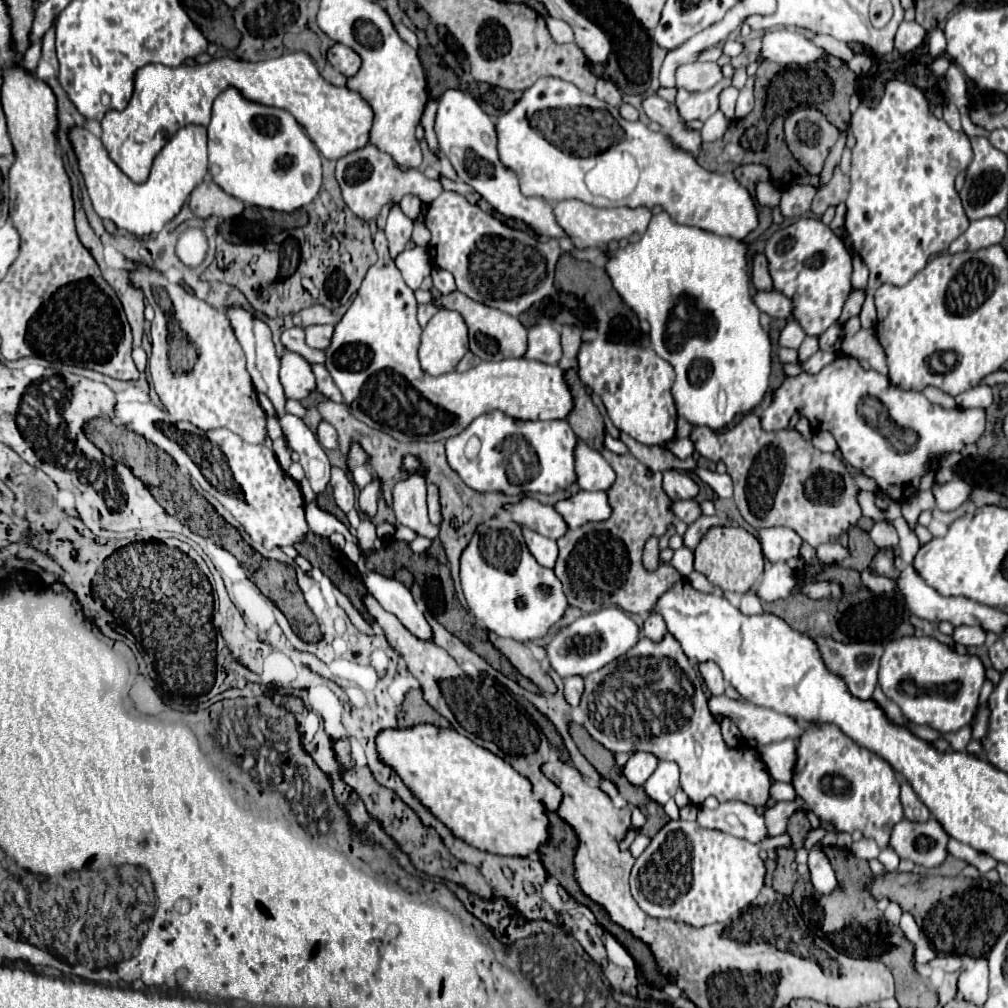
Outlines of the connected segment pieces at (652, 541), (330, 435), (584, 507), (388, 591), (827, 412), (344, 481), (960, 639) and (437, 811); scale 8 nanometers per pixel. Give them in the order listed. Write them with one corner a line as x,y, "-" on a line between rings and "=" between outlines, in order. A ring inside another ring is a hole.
649,538
643,550
643,566
647,570
655,570
659,566
659,546
657,546
657,538
=
321,420
319,426
317,426
317,440
319,440
319,444
323,448
337,448
337,432
335,432
335,428
329,422
=
579,490
577,494
565,500
559,500
553,508
563,516
569,528
577,528
587,522
607,520
611,516
611,508
609,508
605,492
=
369,572
363,576
363,582
369,590
369,594
391,614
395,614
401,624
419,640
431,642
433,630
429,622
425,620
425,614
417,608
409,588
405,588
395,578
385,578
377,572
=
837,354
837,358
827,364
817,374
801,372
797,376
787,376
783,384
773,392
773,400
761,410
761,428
765,432
777,432
787,428
793,414
805,416
813,430
827,430
835,436
837,446
843,454
843,460
859,470
861,474
873,478
877,488
895,502
905,502
919,490
921,478
929,472
929,464
943,454
959,452
967,444
975,444
985,430
985,410
981,408
955,408
945,410
937,404
931,404
923,392
907,392
889,382
887,376
861,368
859,360
853,356
=
333,468
331,470
331,482
333,486
333,496
335,496
335,504
347,514
353,508
355,496
353,496
353,482
349,480
349,476
341,470
341,468
=
957,626
953,640
963,646
981,646
985,642
985,630
981,630
979,626
=
421,724
381,730
377,754
455,838
503,856
527,856
539,850
539,826
547,826
547,816
545,806
533,796
529,780
453,728

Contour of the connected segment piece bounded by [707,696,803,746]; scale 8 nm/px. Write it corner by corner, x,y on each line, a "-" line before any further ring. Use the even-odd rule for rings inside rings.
711,696
707,704
713,716
729,718
733,724
737,724
745,738
755,738
759,746
781,742
785,738
795,740
803,734
803,728
791,716
753,706
751,702
731,700
727,696

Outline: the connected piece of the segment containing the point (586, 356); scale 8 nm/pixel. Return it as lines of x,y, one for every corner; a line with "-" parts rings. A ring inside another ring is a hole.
605,340
583,342
577,354
577,374
581,382
603,400
611,422
621,432
627,432
647,446
663,446
675,436
677,410
671,396
673,368
653,350
631,344
611,344

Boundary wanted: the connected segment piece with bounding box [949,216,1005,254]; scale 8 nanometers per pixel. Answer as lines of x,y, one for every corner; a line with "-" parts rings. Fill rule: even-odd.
983,218
969,224
965,234
961,234
951,246
949,254
963,252
963,250
981,250
985,246
999,244
1005,236
1005,224
1001,218

